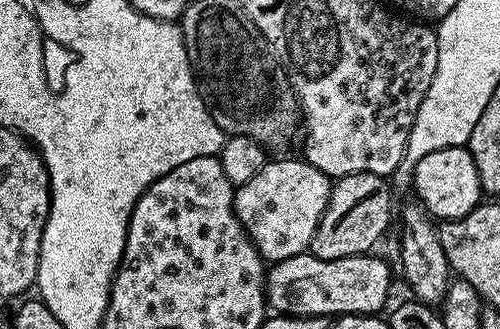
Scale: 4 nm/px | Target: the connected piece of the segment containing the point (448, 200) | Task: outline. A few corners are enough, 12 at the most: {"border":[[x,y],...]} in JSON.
{"border":[[469,146],[414,166],[412,191],[435,220],[472,213],[484,192]]}

